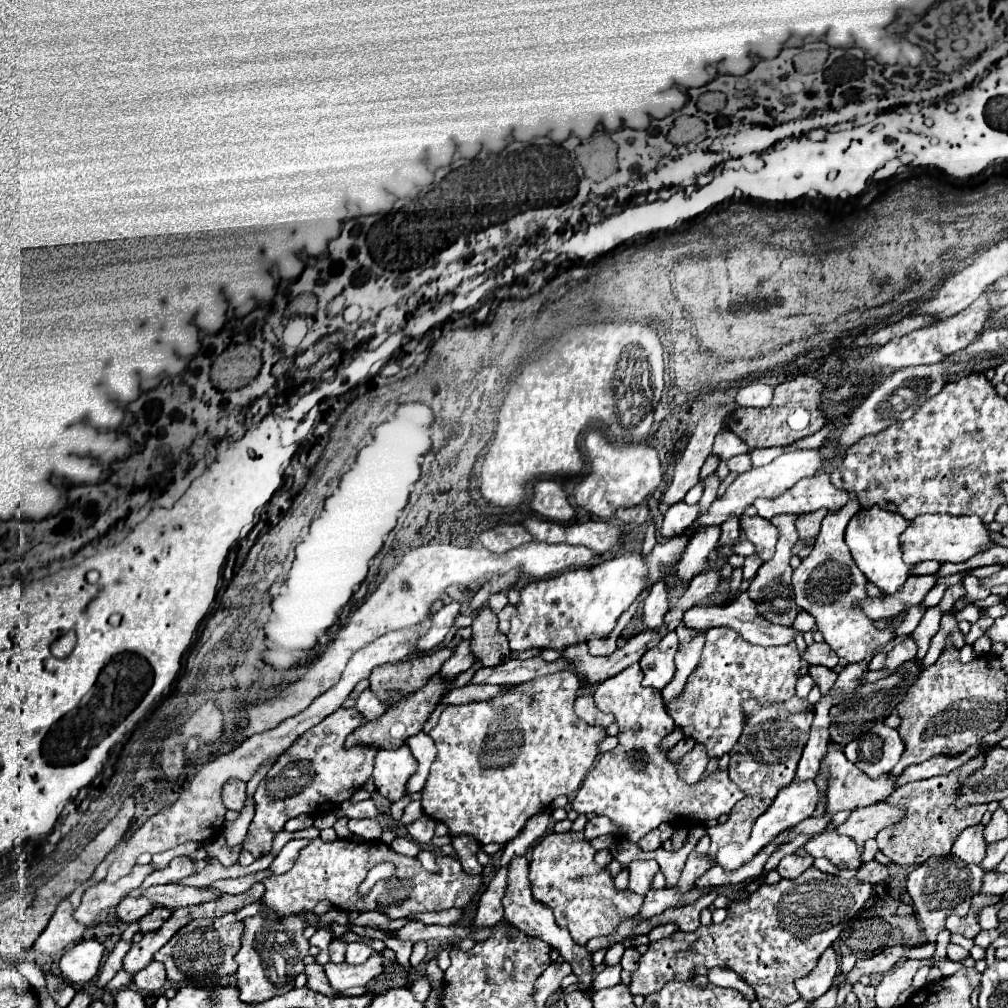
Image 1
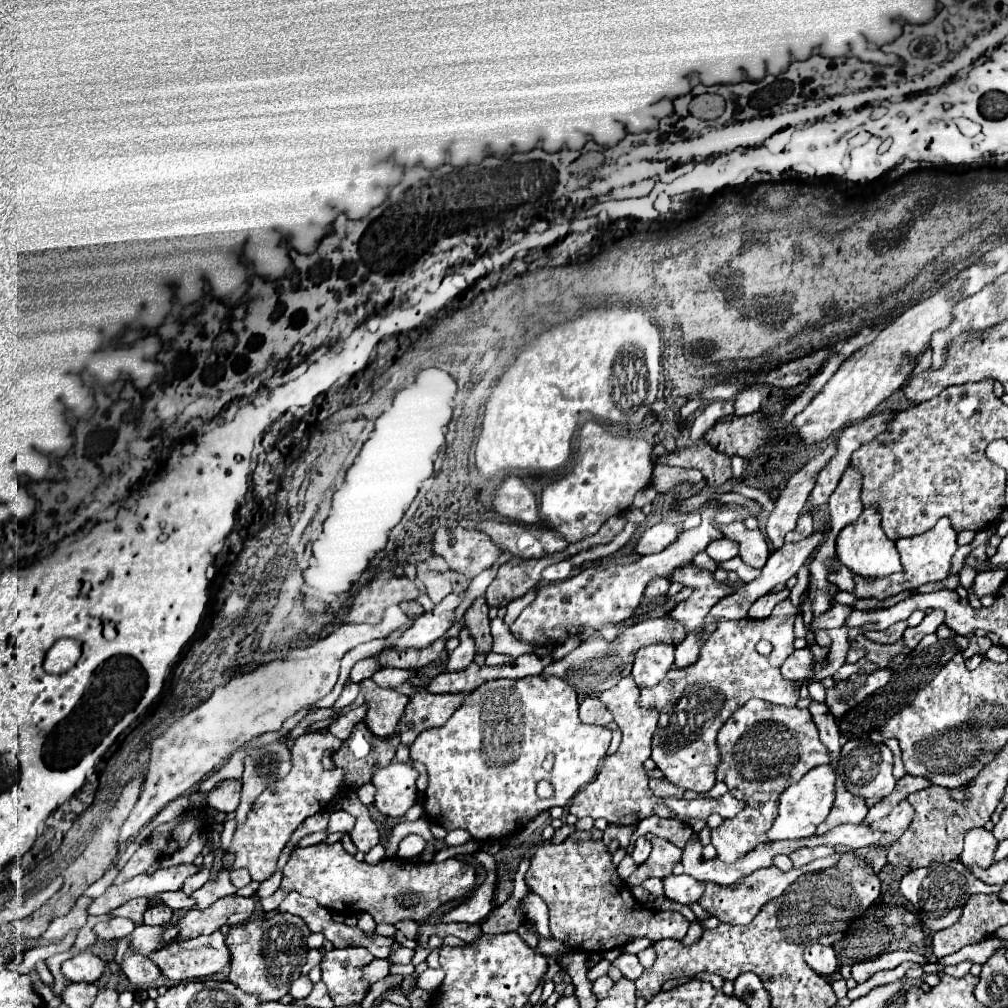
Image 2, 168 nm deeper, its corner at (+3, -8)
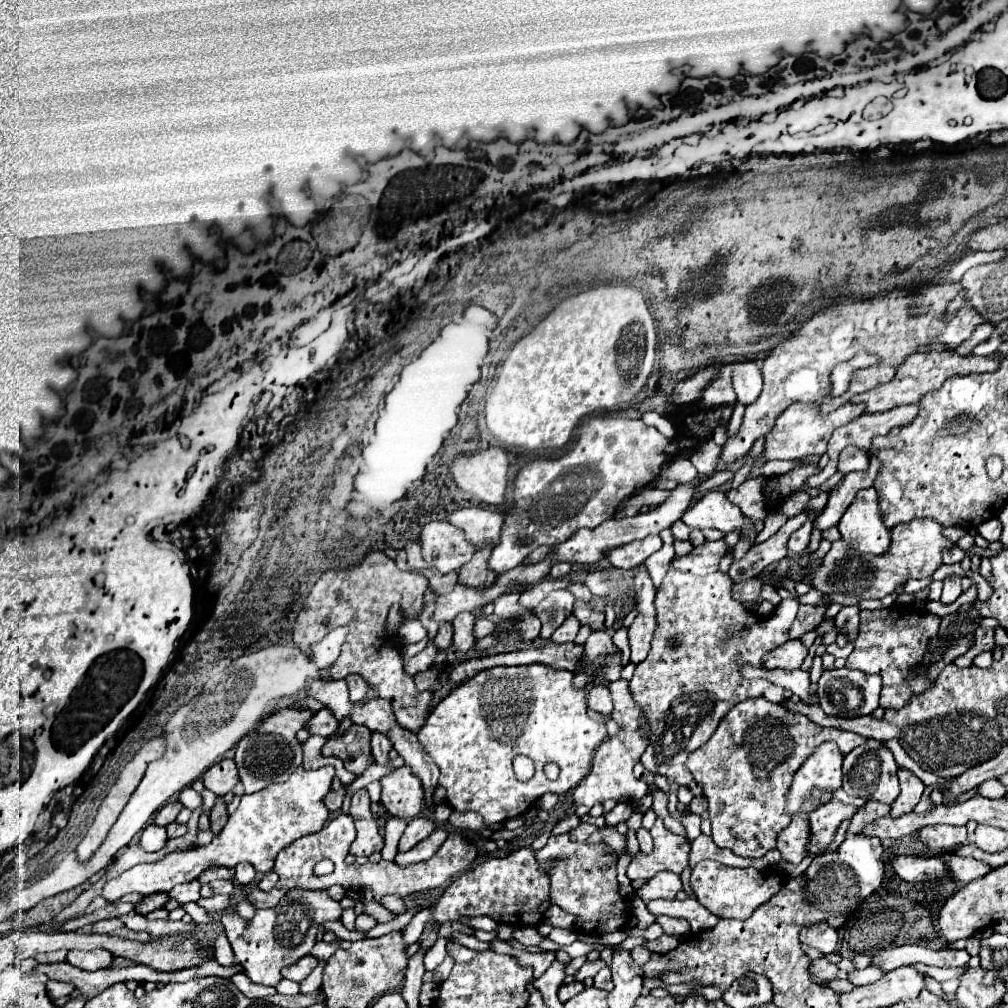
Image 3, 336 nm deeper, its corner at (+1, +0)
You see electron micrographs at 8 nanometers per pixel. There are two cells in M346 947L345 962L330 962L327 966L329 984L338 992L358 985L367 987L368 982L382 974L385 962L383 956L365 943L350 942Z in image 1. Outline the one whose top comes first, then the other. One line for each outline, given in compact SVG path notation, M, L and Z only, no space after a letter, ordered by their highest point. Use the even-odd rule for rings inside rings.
M350 942L346 947L344 961L352 965L362 965L375 952L371 946L361 942Z
M374 952L362 965L330 962L327 966L329 984L338 992L358 985L367 987L368 982L382 974L384 962L385 959L378 952Z

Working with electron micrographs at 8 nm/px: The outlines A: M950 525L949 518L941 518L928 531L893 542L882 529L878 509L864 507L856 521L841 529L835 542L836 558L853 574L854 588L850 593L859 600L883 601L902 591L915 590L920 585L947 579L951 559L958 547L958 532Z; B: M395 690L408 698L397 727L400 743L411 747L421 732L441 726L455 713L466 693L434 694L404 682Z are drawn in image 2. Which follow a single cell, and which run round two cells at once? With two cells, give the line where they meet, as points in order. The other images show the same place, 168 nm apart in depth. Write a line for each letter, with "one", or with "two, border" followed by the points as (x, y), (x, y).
A: two, border (894, 542), (901, 565), (899, 571), (892, 573), (887, 578), (853, 574)
B: one

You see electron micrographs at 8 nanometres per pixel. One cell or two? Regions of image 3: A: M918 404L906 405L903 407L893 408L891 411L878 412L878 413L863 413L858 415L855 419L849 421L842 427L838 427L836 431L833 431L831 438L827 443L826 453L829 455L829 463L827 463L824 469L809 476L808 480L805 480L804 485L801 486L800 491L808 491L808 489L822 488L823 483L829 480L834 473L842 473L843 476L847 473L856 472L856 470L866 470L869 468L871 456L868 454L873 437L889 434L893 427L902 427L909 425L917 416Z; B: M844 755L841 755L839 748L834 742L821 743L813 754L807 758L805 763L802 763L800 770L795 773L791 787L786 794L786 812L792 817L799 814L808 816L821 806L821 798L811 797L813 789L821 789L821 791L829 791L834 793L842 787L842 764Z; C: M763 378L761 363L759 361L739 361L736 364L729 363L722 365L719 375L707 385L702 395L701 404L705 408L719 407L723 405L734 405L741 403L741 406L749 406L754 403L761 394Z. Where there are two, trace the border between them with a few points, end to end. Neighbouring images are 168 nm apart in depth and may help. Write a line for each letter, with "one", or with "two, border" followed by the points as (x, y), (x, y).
A: two, border (867, 450), (854, 445), (848, 445), (837, 457), (837, 471)
B: one
C: two, border (734, 364), (731, 382), (736, 401)

